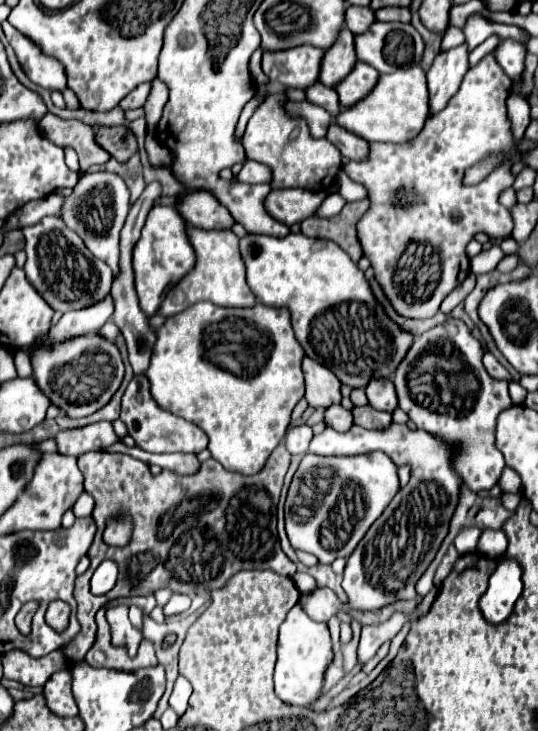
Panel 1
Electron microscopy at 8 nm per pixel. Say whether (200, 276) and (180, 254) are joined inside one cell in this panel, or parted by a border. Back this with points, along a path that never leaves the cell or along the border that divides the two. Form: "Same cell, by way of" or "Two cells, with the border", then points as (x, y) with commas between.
Two cells, with the border (158, 313), (166, 299), (167, 293), (195, 268), (196, 253), (189, 239), (189, 234), (187, 234), (186, 228), (188, 226)

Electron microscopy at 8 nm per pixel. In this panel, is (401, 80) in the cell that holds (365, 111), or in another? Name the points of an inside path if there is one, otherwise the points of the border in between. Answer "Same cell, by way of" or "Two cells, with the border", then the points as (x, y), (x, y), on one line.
Same cell, by way of (382, 91)

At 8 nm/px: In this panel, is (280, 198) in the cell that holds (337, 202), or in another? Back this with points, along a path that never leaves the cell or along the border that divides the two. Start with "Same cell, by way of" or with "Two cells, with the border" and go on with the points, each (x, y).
Two cells, with the border (314, 216), (314, 212), (317, 210), (317, 207), (321, 205), (321, 203), (328, 197), (329, 192)

